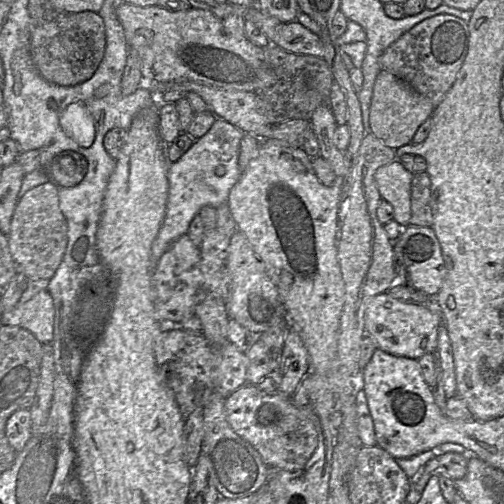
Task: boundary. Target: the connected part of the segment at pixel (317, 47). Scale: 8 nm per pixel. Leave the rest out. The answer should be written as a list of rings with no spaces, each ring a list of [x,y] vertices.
[[[297,20],[282,23],[271,44],[295,53],[324,57],[325,50],[322,39],[304,27]]]

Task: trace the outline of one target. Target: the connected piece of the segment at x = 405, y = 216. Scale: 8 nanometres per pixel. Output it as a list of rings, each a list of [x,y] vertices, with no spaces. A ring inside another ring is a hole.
[[[397,159],[379,167],[374,175],[375,183],[381,198],[392,205],[394,211],[393,220],[395,220],[402,227],[409,226],[409,220],[411,217],[412,178],[413,174],[407,171]]]

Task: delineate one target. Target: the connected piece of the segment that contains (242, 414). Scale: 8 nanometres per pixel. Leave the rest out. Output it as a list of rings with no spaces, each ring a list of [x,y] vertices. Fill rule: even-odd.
[[[245,384],[226,398],[225,412],[234,432],[260,453],[269,469],[302,470],[317,449],[318,433],[310,418],[302,417],[291,397],[266,394],[256,385]]]

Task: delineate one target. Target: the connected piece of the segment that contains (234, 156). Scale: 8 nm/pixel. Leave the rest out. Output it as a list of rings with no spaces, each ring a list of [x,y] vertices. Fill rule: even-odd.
[[[216,118],[210,129],[202,137],[195,139],[186,153],[184,153],[175,163],[169,164],[167,170],[169,188],[166,213],[161,228],[151,246],[153,270],[156,267],[158,260],[168,250],[170,245],[181,236],[187,234],[190,223],[194,217],[199,215],[202,207],[212,206],[217,209],[220,205],[228,202],[229,192],[241,176],[238,162],[240,143],[244,134],[243,131],[228,121]],[[220,165],[225,167],[225,174],[218,177],[215,174],[215,170]]]

